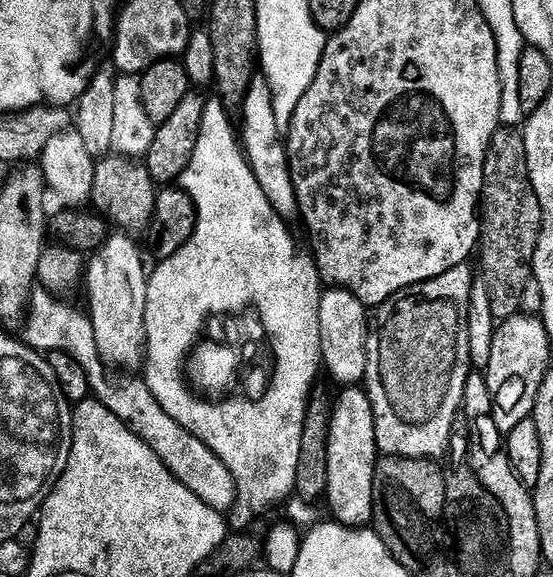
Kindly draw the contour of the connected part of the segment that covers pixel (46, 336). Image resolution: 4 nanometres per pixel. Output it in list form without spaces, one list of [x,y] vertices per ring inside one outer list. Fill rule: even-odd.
[[[44,290],[34,291],[31,309],[27,314],[27,325],[24,343],[30,348],[48,354],[51,351],[63,351],[70,355],[86,371],[92,395],[100,400],[111,414],[115,414],[121,421],[129,425],[129,429],[144,440],[147,446],[171,470],[171,474],[191,494],[195,494],[201,501],[215,511],[225,514],[233,507],[237,500],[235,478],[231,478],[231,470],[223,466],[223,462],[207,447],[202,440],[195,438],[175,418],[167,414],[167,410],[156,401],[151,390],[142,379],[125,380],[122,384],[112,384],[105,380],[107,365],[96,348],[95,330],[88,315],[77,314],[67,308],[58,297],[50,296]]]

